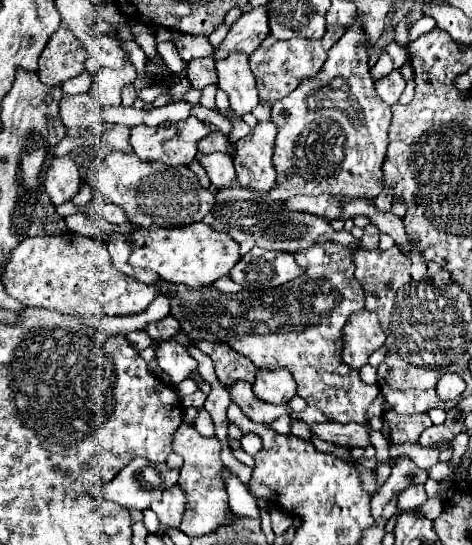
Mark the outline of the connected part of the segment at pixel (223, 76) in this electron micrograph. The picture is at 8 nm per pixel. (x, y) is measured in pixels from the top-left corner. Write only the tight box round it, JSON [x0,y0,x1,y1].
[218,54,258,116]

